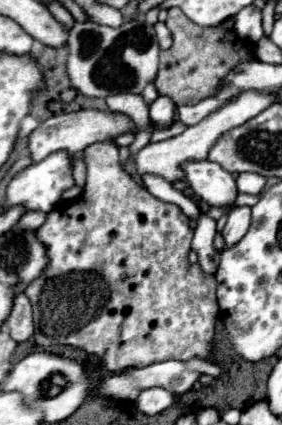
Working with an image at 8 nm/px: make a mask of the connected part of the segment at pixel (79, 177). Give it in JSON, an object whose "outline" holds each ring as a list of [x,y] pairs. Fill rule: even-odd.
{"outline":[[[76,159],[73,171],[75,184],[84,187],[86,182],[86,165],[82,159]]]}

